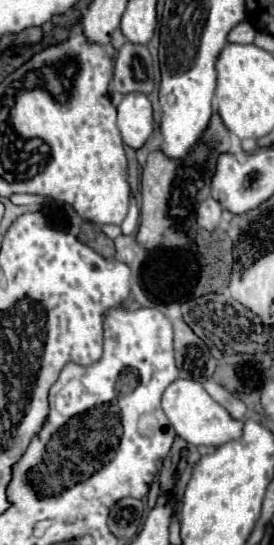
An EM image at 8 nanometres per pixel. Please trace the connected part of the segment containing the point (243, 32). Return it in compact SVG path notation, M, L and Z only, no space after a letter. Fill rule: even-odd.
M239 22L227 36L229 42L237 42L237 44L253 44L255 40L255 28L249 22Z

